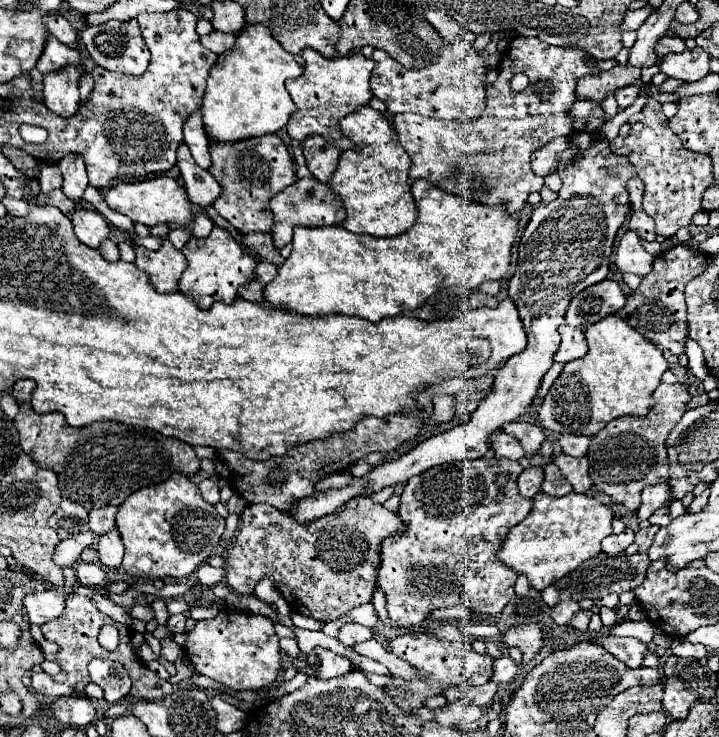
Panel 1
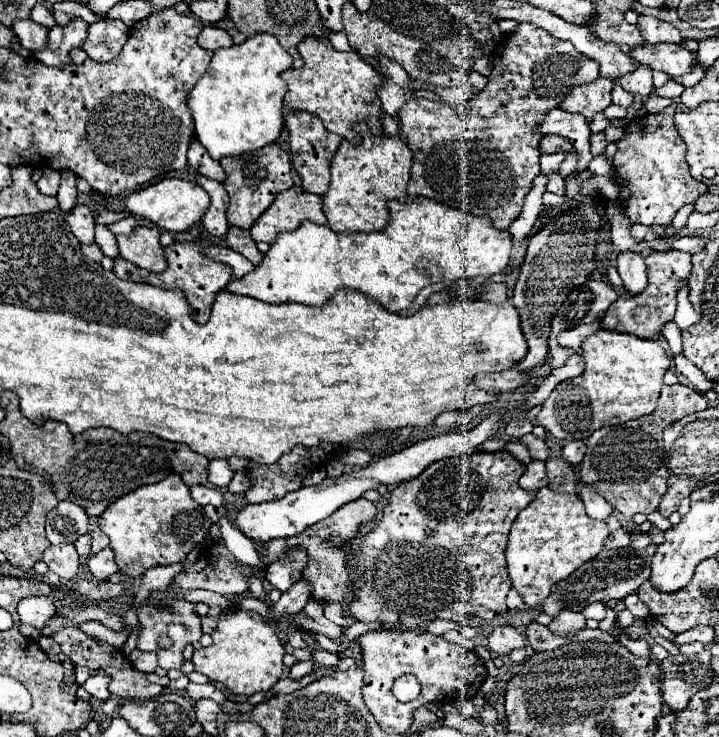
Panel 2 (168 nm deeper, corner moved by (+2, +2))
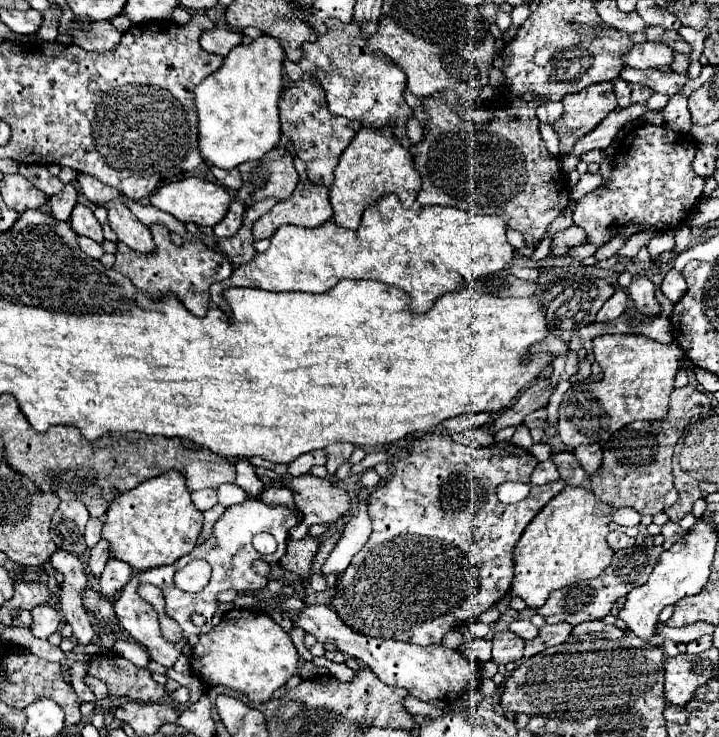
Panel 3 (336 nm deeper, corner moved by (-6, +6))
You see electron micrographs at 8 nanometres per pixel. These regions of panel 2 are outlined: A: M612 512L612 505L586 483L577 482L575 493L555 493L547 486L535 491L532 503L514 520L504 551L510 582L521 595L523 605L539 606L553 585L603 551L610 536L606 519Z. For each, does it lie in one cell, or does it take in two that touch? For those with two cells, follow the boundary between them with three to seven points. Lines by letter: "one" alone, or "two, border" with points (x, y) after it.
A: two, border (577, 491), (585, 511), (592, 518), (605, 520)

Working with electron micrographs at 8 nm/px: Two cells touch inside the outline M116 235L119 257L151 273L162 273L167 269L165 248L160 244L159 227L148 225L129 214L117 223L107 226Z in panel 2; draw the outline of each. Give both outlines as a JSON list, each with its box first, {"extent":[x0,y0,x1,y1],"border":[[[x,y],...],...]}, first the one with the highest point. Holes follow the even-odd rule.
[{"extent":[107,214,143,236],"border":[[[129,214],[128,217],[121,218],[121,220],[118,220],[117,223],[112,223],[107,227],[113,231],[114,235],[118,236],[120,234],[133,233],[138,228],[138,226],[141,226],[141,224],[143,223],[143,220],[140,220],[136,216],[132,216],[131,214]]]},{"extent":[116,223,167,273],"border":[[[143,223],[131,234],[116,236],[119,257],[151,273],[167,269],[165,248],[160,244],[159,227]]]}]

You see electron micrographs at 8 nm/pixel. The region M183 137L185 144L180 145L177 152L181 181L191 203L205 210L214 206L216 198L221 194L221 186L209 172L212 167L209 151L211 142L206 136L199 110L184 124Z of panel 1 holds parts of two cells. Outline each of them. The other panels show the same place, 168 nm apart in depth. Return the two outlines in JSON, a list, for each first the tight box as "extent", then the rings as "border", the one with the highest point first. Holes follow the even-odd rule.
[{"extent":[183,110,212,170],"border":[[[199,110],[187,119],[183,127],[183,137],[185,145],[192,155],[193,161],[201,169],[209,170],[212,167],[212,159],[209,151],[211,143],[206,136],[206,131],[202,122],[202,115]]]},{"extent":[177,144,221,210],"border":[[[185,144],[178,148],[177,167],[191,203],[204,210],[214,206],[216,198],[221,194],[221,186],[209,170],[201,169],[196,161],[193,161],[190,150]]]}]

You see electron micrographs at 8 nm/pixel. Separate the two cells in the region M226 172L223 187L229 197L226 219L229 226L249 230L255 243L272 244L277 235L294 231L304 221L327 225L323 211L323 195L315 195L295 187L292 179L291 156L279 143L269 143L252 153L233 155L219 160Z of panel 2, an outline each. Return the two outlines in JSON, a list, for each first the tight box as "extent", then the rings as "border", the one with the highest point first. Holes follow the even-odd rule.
[{"extent":[219,143,294,230],"border":[[[269,143],[252,153],[233,155],[219,160],[220,166],[226,172],[223,187],[229,197],[226,219],[229,226],[250,230],[272,205],[272,202],[282,191],[294,186],[292,179],[293,166],[291,156],[279,143]]]},{"extent":[249,187,327,244],"border":[[[290,187],[278,194],[272,205],[252,225],[249,233],[255,243],[272,244],[277,235],[294,231],[304,221],[327,225],[323,211],[323,195],[315,195],[303,187]]]}]

